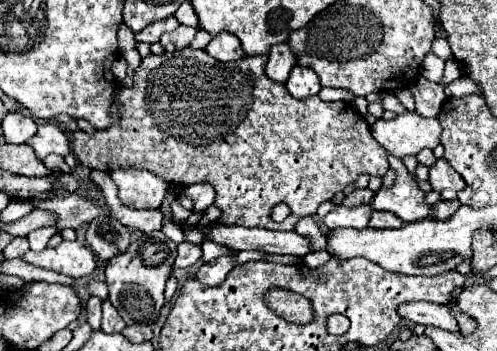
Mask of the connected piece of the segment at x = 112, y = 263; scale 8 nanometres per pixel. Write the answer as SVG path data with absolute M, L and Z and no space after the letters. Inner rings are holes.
M155 230L133 240L125 252L107 262L105 282L109 286L109 300L129 326L141 322L153 324L159 318L159 312L165 304L165 282L175 262L175 248L175 242L171 242L161 230Z

